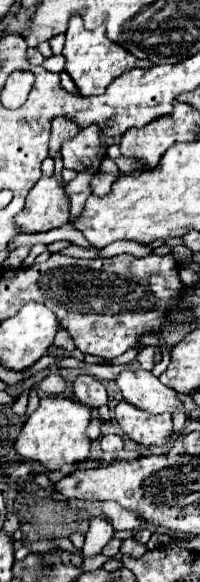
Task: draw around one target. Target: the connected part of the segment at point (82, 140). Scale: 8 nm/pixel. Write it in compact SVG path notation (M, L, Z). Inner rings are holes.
M95 124L81 128L77 132L77 136L69 138L67 142L63 142L61 146L61 156L63 156L63 164L65 168L73 168L77 172L87 170L87 168L95 168L99 170L99 128Z

